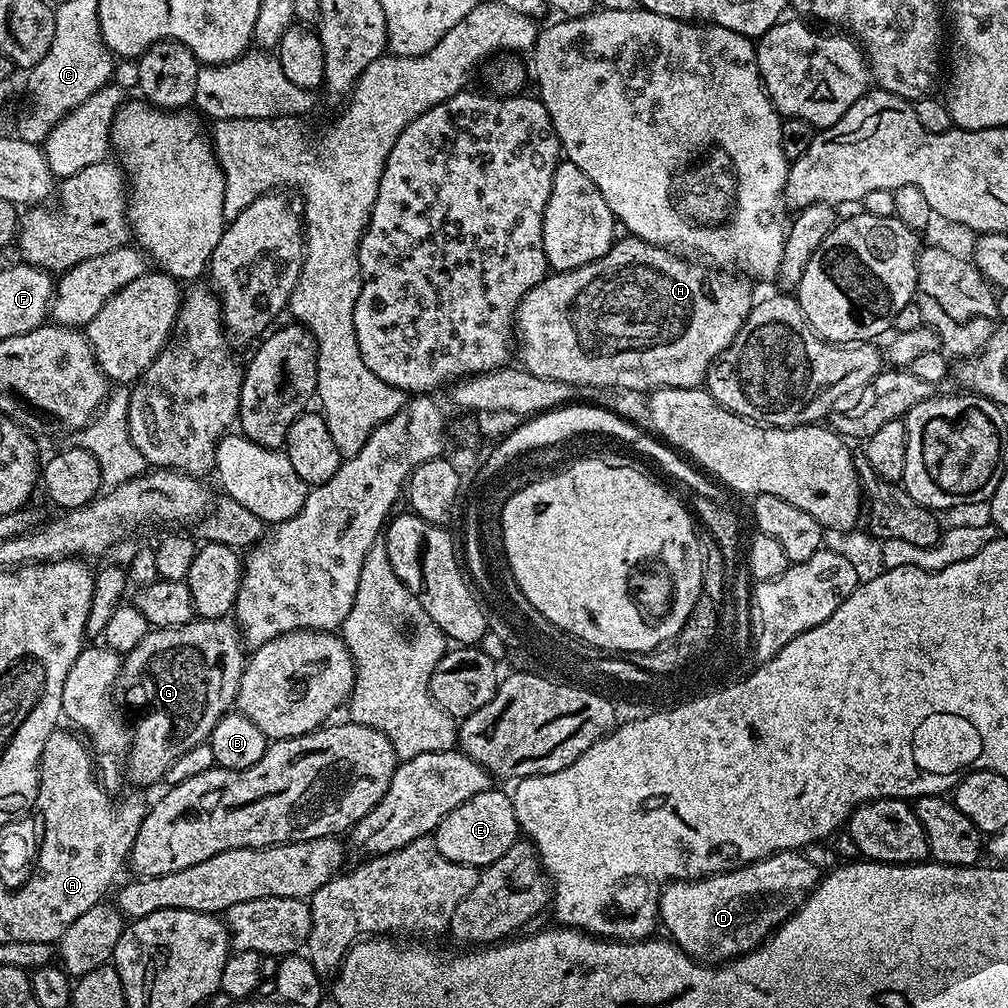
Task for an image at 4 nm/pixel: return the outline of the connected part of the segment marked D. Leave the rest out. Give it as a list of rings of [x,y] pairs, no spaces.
[[[803,851],[776,852],[765,860],[755,860],[741,868],[728,872],[716,872],[713,876],[702,876],[699,880],[677,880],[660,893],[660,915],[662,928],[673,944],[676,944],[692,959],[709,966],[719,966],[735,957],[755,952],[793,912],[803,906],[808,894],[820,882],[821,869],[804,857]]]

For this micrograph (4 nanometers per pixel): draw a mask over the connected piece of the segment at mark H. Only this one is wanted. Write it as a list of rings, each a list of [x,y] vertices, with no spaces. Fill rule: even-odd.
[[[625,235],[624,240],[617,239],[602,258],[590,262],[586,266],[578,266],[569,272],[552,272],[545,276],[522,302],[516,311],[516,330],[518,333],[518,360],[530,374],[538,378],[554,378],[556,382],[575,384],[577,389],[584,388],[625,388],[628,392],[644,392],[658,388],[699,388],[707,381],[708,370],[716,363],[719,356],[734,342],[738,330],[752,313],[754,295],[752,288],[744,280],[736,276],[727,276],[727,271],[713,270],[711,267],[700,269],[698,265],[691,264],[683,255],[669,250],[659,244],[651,244],[639,240],[636,236]]]

